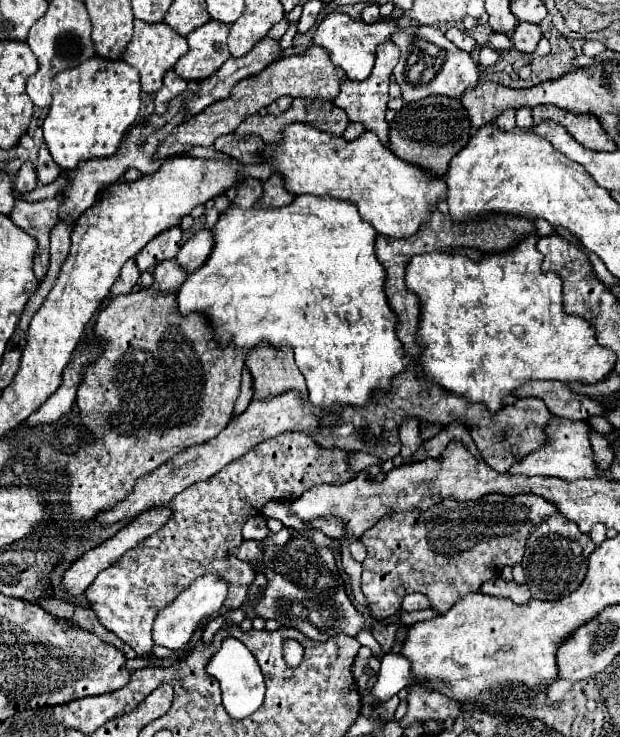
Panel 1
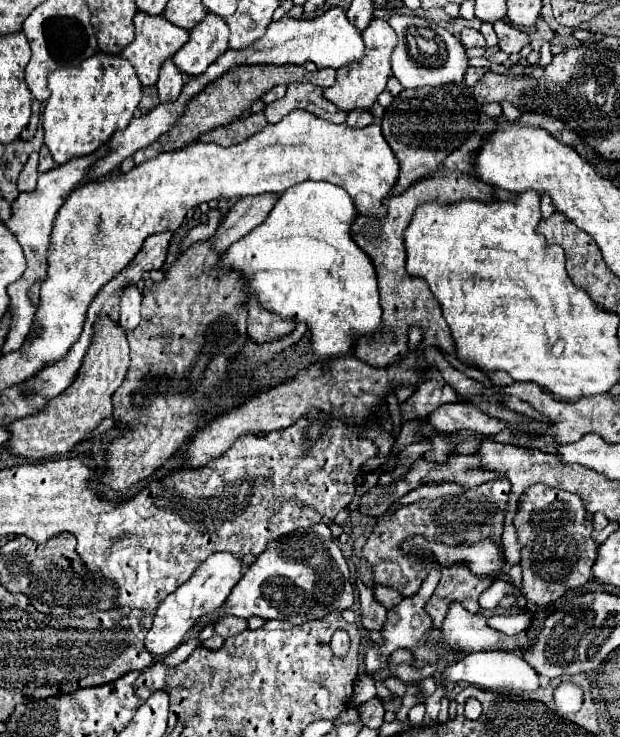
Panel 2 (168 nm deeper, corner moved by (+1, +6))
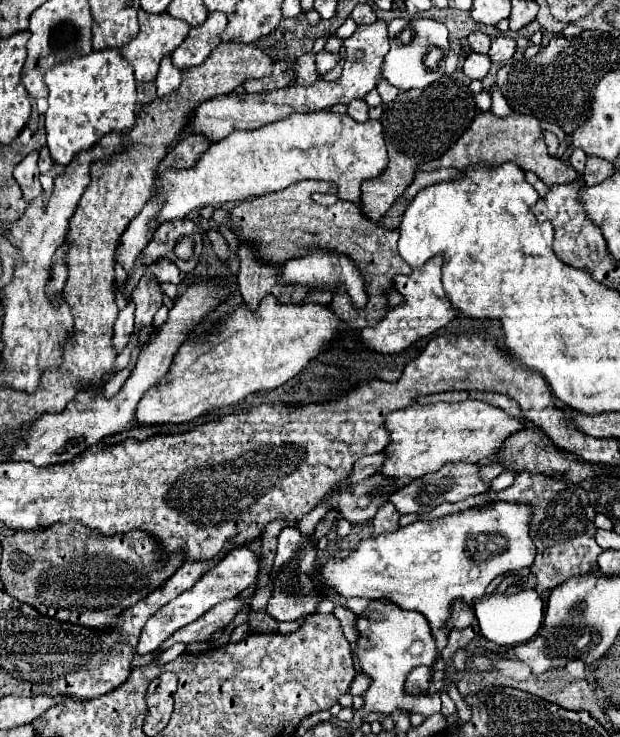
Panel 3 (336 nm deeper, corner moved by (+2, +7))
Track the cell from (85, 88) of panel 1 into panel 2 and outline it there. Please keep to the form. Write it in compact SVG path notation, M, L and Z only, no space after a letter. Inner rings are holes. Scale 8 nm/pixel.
M96 52L78 66L54 70L48 76L48 88L52 94L42 114L42 126L44 126L44 142L50 148L50 154L56 164L66 164L70 158L88 156L94 150L98 150L102 144L106 144L112 138L114 132L130 124L130 120L134 118L134 110L142 100L142 88L132 64L120 56L104 54L104 52Z

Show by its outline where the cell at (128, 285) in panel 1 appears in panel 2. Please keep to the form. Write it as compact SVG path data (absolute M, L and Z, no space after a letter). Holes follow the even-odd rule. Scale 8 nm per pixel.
M134 284L120 290L120 326L124 330L134 330L140 322L140 292Z

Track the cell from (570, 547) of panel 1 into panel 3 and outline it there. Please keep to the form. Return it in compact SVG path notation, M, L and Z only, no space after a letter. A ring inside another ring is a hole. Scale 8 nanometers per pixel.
M521 471L515 477L515 483L509 489L503 491L486 491L485 493L468 497L457 503L443 503L433 511L424 514L401 515L399 527L405 527L415 521L430 521L437 517L442 517L449 513L462 511L476 505L481 505L485 501L523 501L533 505L533 515L531 515L531 539L537 547L535 563L531 565L531 571L537 575L537 593L547 593L553 587L561 585L569 577L575 575L585 575L589 569L597 565L597 557L601 553L601 547L595 543L595 509L589 503L589 497L581 485L569 483L569 481L553 481L541 473L529 473Z

